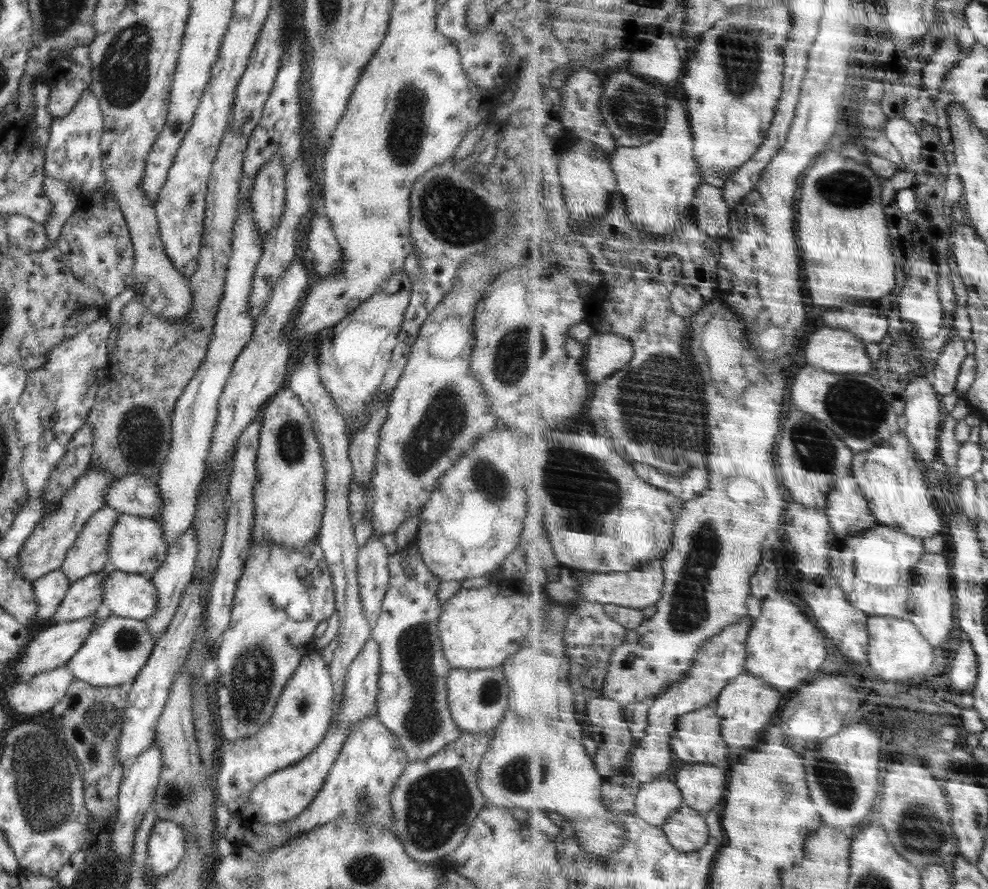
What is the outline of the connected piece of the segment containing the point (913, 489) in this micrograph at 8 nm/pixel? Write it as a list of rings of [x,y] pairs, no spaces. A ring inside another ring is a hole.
[[[902,429],[882,446],[865,451],[864,454],[857,453],[853,470],[879,523],[926,539],[940,535],[945,526],[942,514],[934,506],[933,493],[930,492],[926,476],[916,460],[917,456],[917,448],[911,443],[905,429]]]

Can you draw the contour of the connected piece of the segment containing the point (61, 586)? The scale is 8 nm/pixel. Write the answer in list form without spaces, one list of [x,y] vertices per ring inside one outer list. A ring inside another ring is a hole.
[[[60,569],[41,576],[32,583],[37,602],[36,623],[56,614],[71,584]]]

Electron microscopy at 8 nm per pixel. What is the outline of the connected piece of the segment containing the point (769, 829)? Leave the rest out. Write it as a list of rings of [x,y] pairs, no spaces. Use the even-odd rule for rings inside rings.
[[[782,726],[770,728],[768,734],[763,736],[764,742],[748,754],[748,758],[740,758],[740,764],[729,768],[734,772],[730,772],[730,784],[724,800],[724,826],[730,840],[746,846],[752,856],[758,856],[760,862],[770,864],[772,870],[790,868],[804,860],[808,836],[822,826],[819,806],[812,800],[808,786],[805,757],[790,748],[793,739],[784,730],[786,728]]]

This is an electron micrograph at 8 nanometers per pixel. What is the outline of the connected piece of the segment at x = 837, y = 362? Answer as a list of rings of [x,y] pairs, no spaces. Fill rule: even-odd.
[[[838,327],[818,330],[808,338],[806,356],[810,364],[831,373],[871,373],[875,368],[867,342],[854,332]]]

